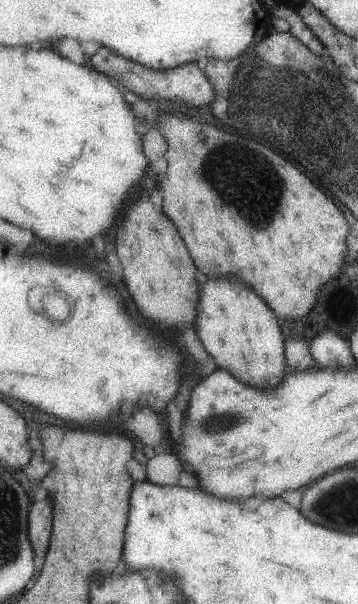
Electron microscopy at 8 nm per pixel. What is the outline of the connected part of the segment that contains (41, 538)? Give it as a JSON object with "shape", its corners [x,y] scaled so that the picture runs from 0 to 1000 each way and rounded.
{"shape":[[[134,823],[95,831],[84,846],[84,894],[101,916],[101,945],[120,942],[126,922],[137,914],[145,879],[151,874],[151,839]]]}

